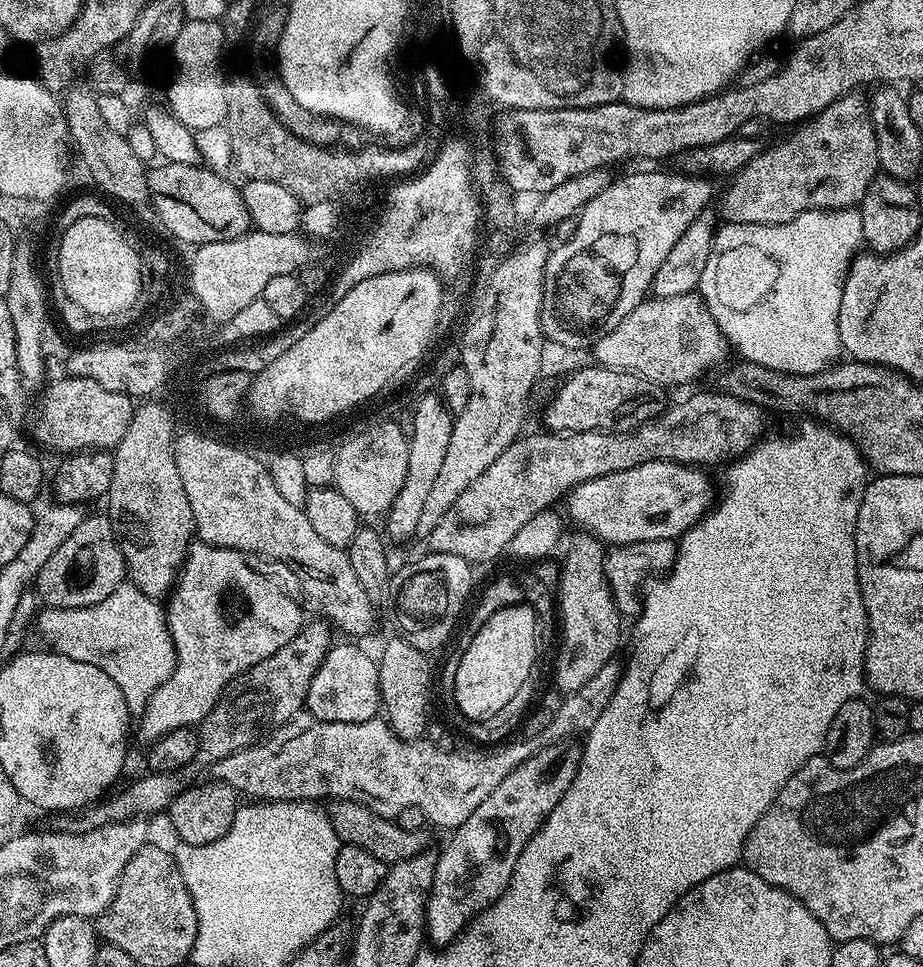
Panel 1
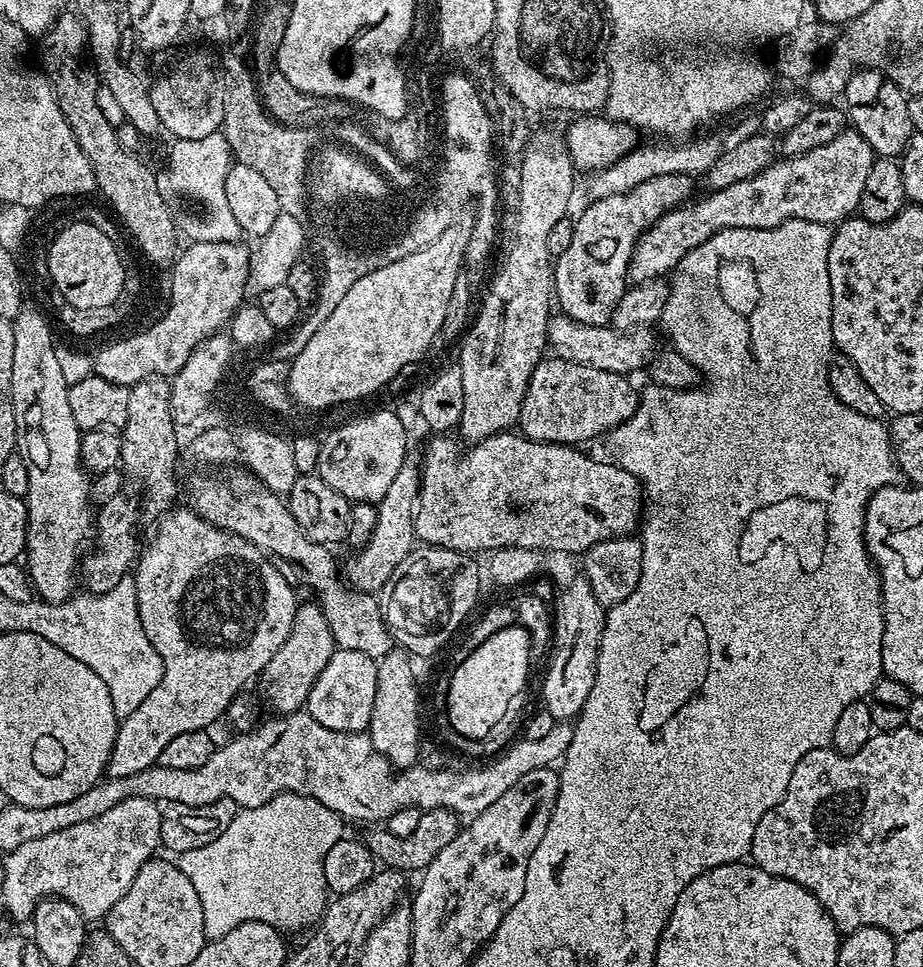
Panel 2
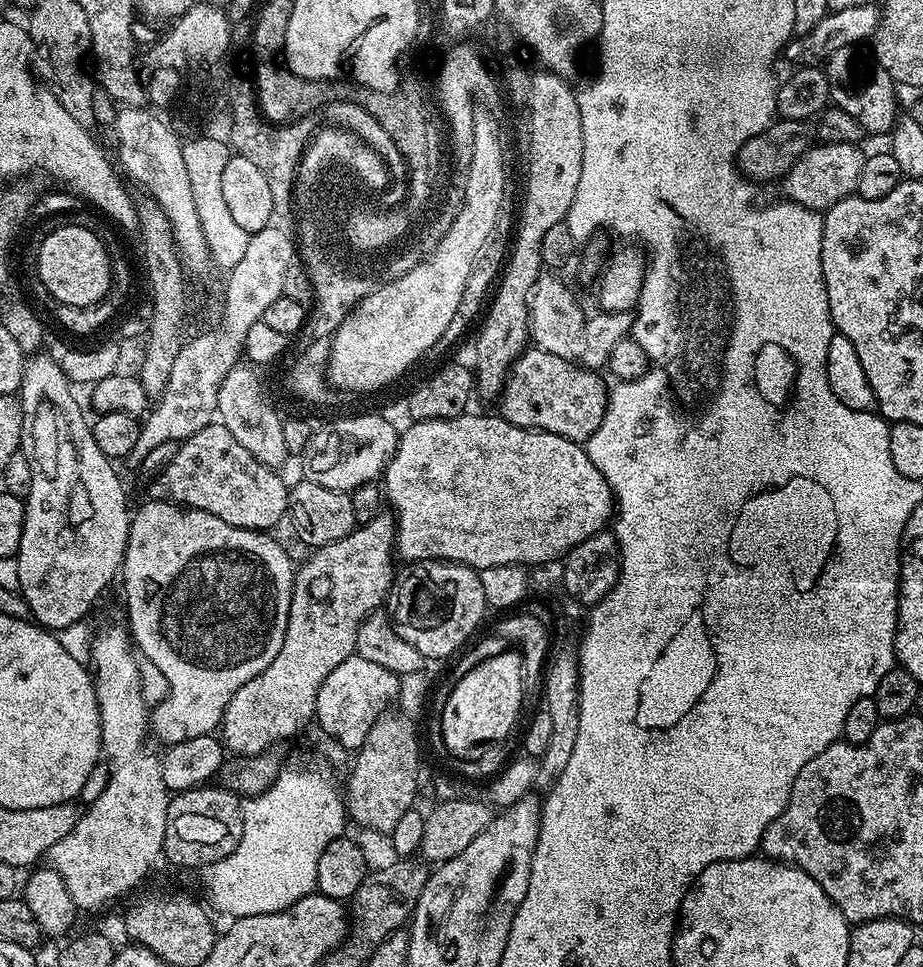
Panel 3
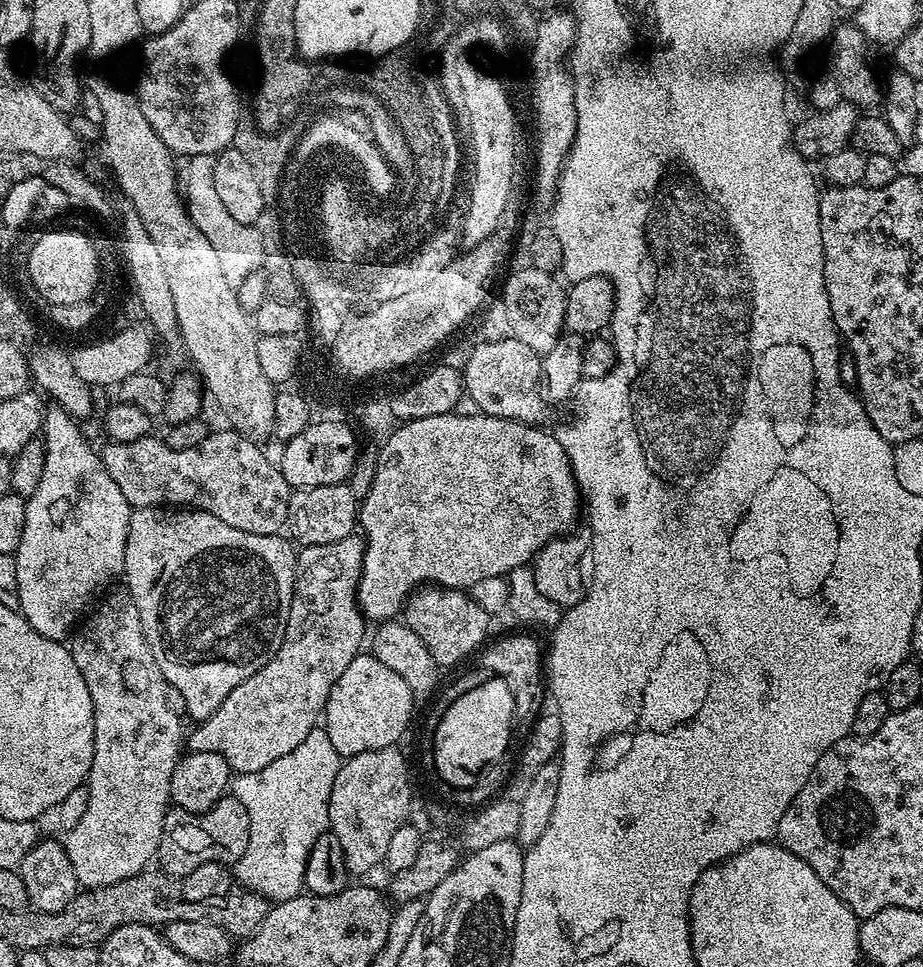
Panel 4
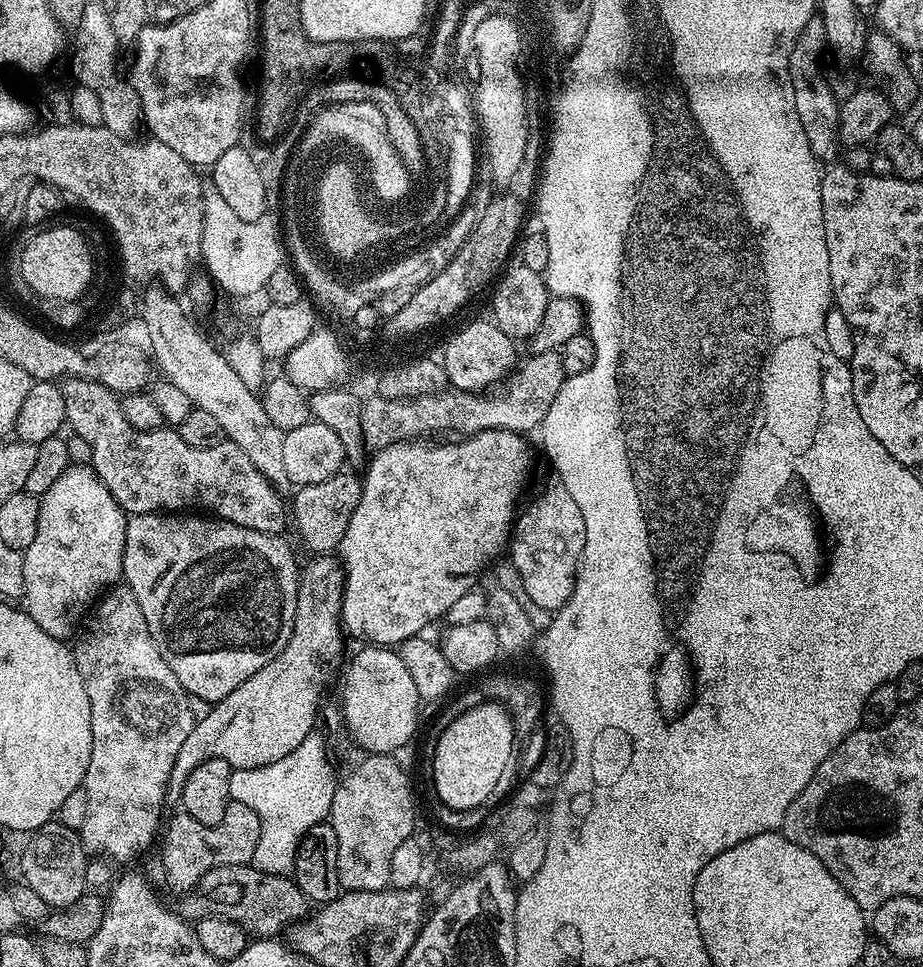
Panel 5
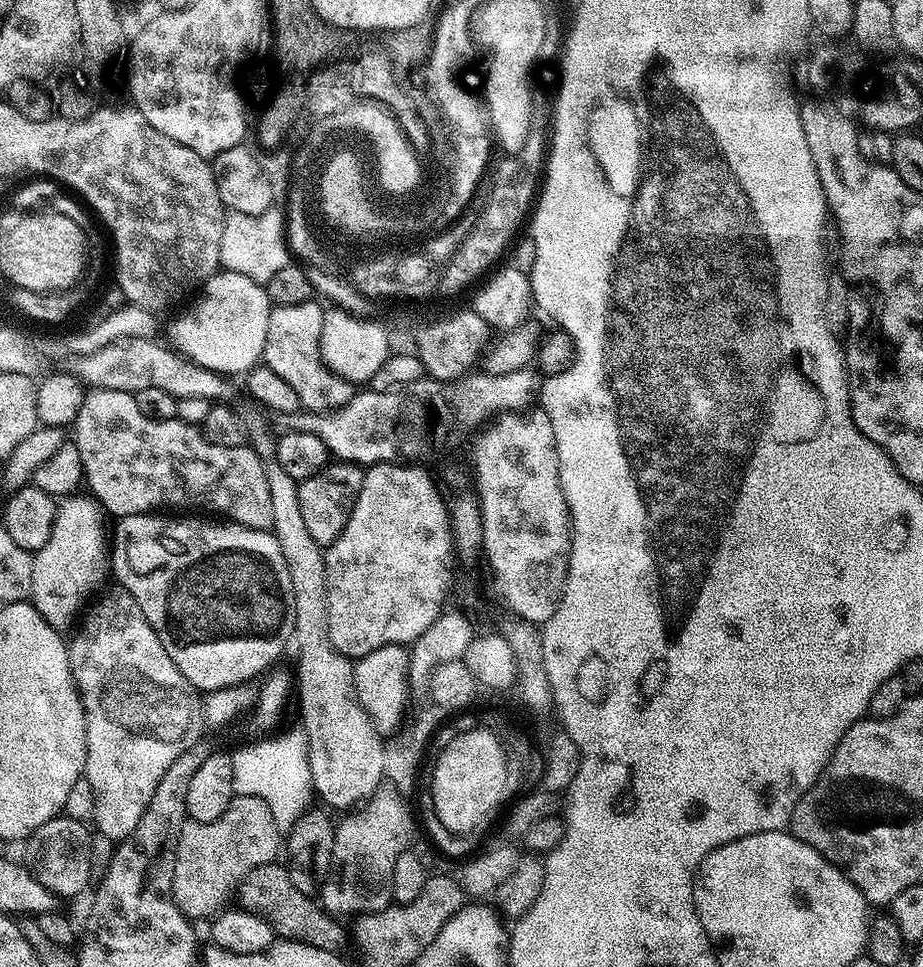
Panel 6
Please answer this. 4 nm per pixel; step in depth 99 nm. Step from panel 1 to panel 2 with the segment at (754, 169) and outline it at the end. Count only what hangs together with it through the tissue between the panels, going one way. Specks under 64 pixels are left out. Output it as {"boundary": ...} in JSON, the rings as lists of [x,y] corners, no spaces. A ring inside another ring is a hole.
{"boundary":[[[845,130],[839,132],[830,142],[826,142],[826,146],[818,146],[818,150],[777,158],[752,178],[709,191],[709,196],[704,196],[701,200],[696,198],[681,207],[673,208],[672,211],[659,216],[640,236],[628,267],[629,281],[637,284],[650,278],[665,277],[675,269],[679,260],[690,254],[690,250],[705,244],[711,236],[727,228],[773,228],[788,220],[809,220],[835,226],[840,221],[849,219],[859,209],[862,190],[865,189],[866,177],[873,159],[874,153],[866,138],[862,138],[855,130]]]}

